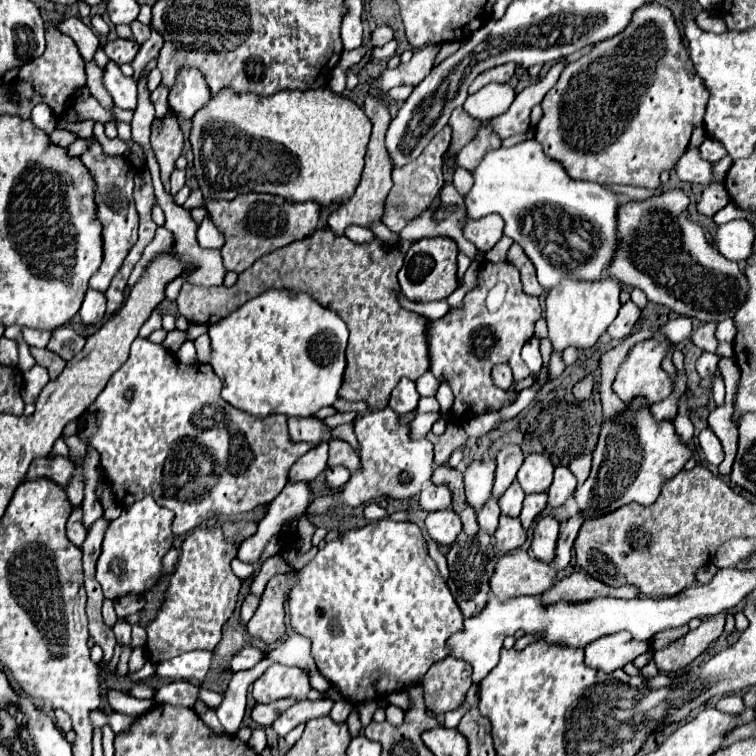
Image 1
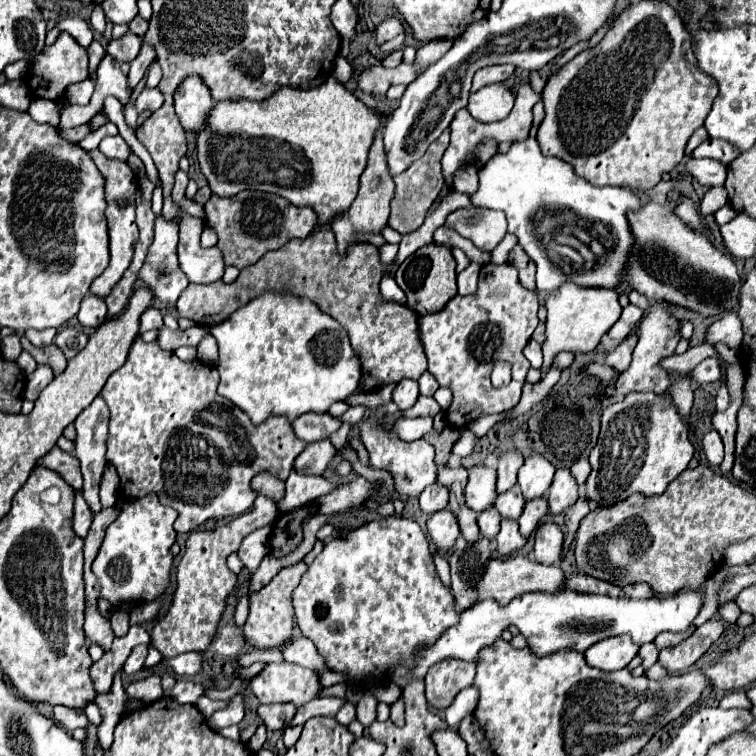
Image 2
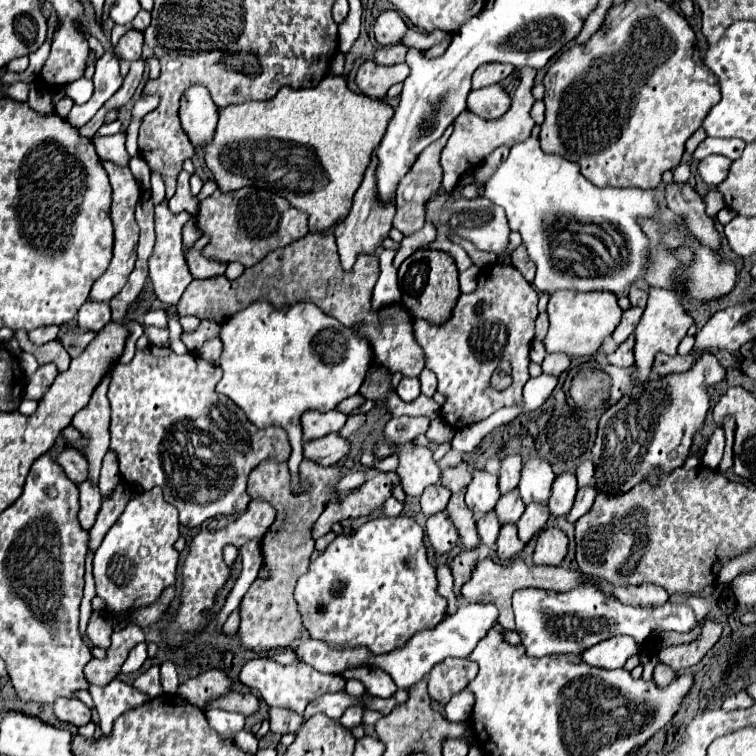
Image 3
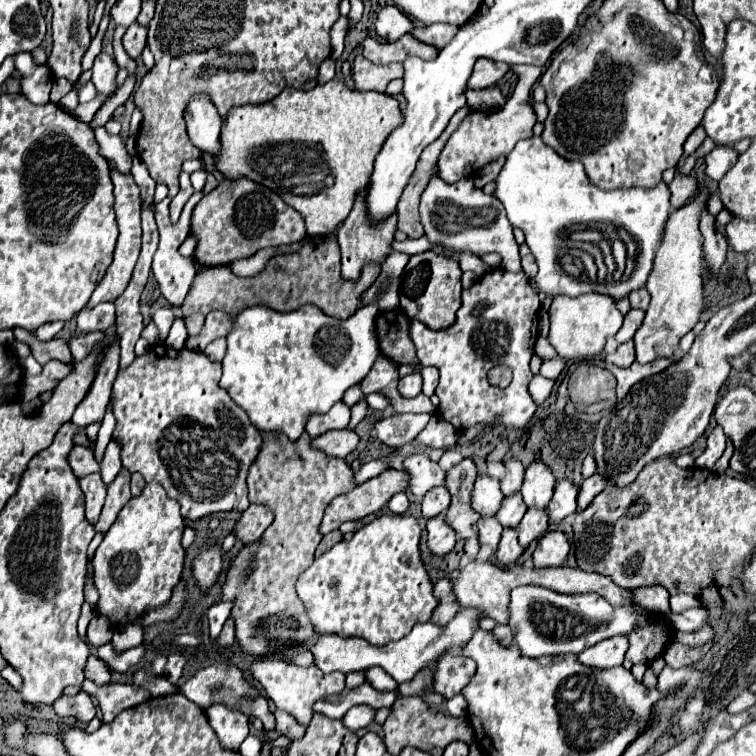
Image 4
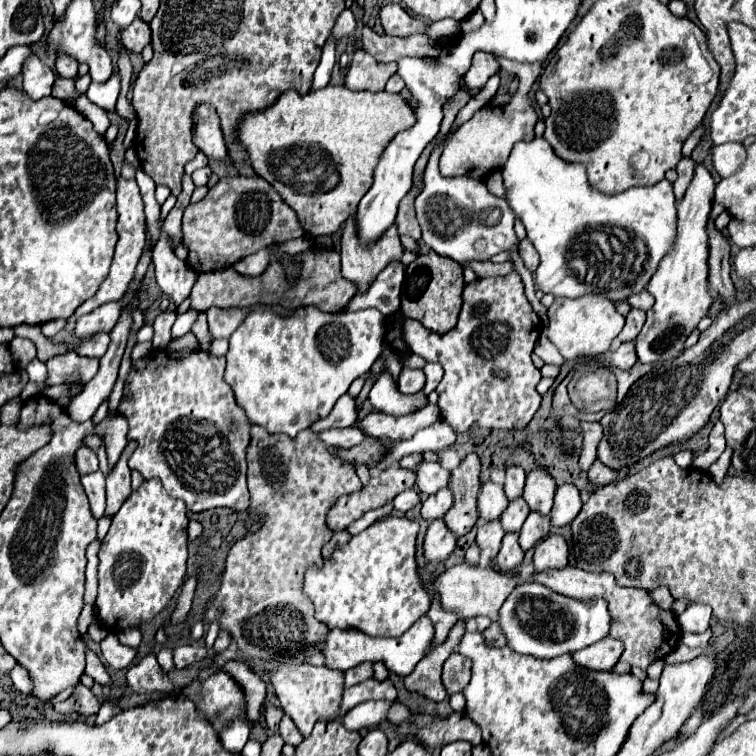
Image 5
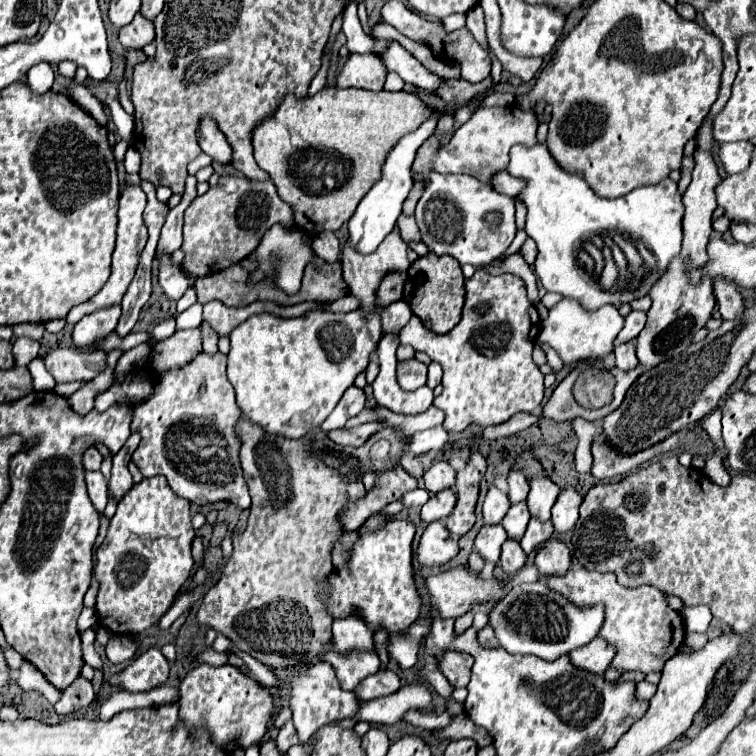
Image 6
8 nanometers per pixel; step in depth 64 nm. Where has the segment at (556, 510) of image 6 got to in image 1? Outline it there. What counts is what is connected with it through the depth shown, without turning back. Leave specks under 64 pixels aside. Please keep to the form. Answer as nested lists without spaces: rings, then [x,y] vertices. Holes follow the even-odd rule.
[[[558,466],[554,470],[554,482],[548,490],[548,504],[550,508],[560,508],[566,504],[566,500],[570,500],[576,492],[576,476],[566,468],[566,466]]]

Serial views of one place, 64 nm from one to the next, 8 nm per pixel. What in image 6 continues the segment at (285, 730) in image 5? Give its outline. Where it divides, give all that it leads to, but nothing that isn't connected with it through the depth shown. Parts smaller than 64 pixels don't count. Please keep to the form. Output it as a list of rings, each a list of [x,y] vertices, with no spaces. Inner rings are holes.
[[[286,722],[286,726],[280,728],[280,734],[278,734],[278,738],[276,738],[278,750],[280,750],[282,754],[286,754],[288,748],[294,746],[294,744],[298,744],[298,742],[300,742],[300,740],[298,740],[298,736],[296,736],[294,724],[292,724],[292,722]]]

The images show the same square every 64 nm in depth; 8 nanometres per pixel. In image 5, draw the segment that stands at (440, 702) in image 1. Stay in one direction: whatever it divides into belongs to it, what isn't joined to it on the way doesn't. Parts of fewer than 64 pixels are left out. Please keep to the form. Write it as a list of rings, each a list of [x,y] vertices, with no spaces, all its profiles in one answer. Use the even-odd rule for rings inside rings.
[[[452,652],[448,656],[448,660],[444,662],[444,668],[442,668],[442,682],[448,690],[448,696],[464,690],[464,686],[470,680],[470,666],[472,666],[472,662],[458,652]]]

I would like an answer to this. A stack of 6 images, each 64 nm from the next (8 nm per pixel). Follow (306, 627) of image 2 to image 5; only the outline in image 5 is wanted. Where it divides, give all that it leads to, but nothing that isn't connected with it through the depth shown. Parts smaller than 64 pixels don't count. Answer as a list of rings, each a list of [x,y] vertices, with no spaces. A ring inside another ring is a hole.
[[[386,516],[354,536],[346,546],[338,548],[332,560],[326,560],[320,570],[310,568],[306,572],[304,592],[316,606],[316,618],[326,622],[330,628],[358,628],[370,636],[402,636],[430,608],[430,596],[422,588],[416,572],[416,534],[418,522],[400,516]]]

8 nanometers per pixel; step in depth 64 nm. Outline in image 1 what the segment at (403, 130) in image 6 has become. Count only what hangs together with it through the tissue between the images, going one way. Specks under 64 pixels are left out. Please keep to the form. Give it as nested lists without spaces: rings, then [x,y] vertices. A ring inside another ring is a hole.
[[[226,88],[224,92],[216,94],[210,98],[210,102],[196,112],[196,116],[192,118],[192,132],[190,132],[190,142],[192,142],[192,152],[194,152],[194,168],[196,168],[196,178],[200,184],[200,190],[204,192],[206,200],[232,200],[238,194],[244,192],[268,192],[268,194],[278,194],[286,200],[292,202],[318,202],[320,208],[336,208],[340,204],[344,204],[344,200],[352,198],[358,182],[360,182],[360,174],[364,168],[364,156],[366,156],[366,146],[370,140],[370,132],[372,132],[372,122],[368,120],[368,116],[364,114],[364,110],[350,100],[344,94],[336,94],[332,88],[318,88],[318,90],[280,90],[274,96],[268,98],[260,98],[256,94],[234,94],[230,88]]]

